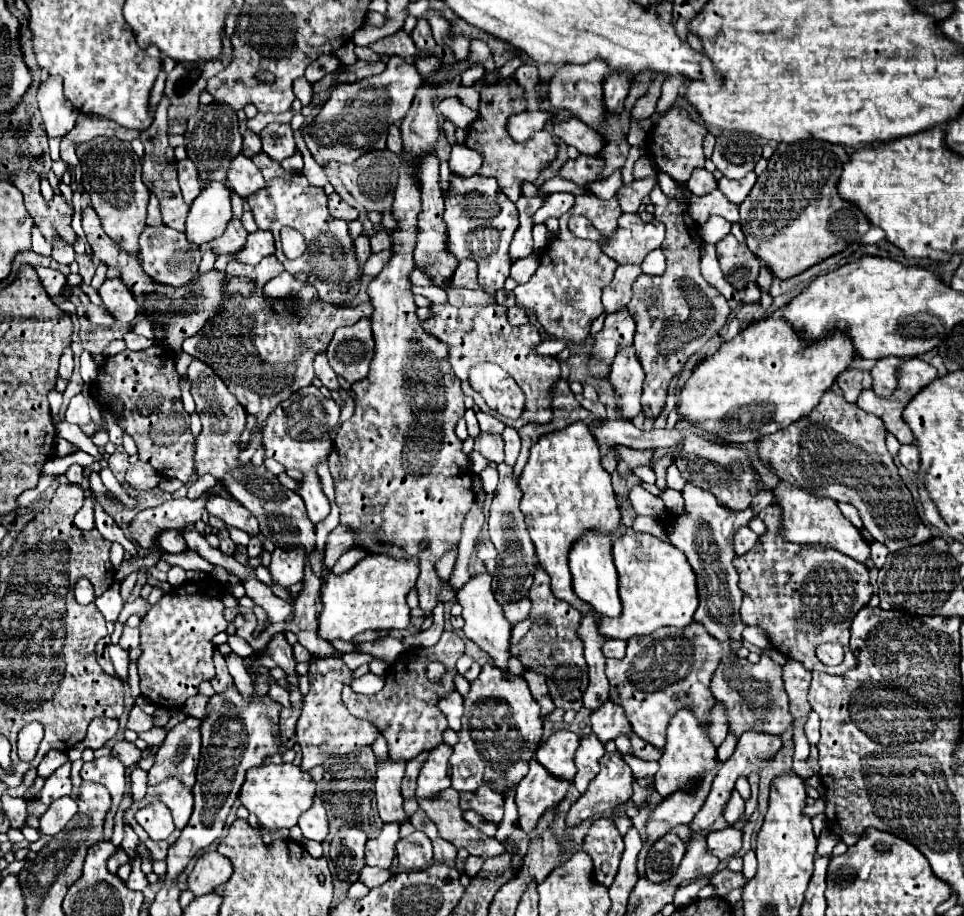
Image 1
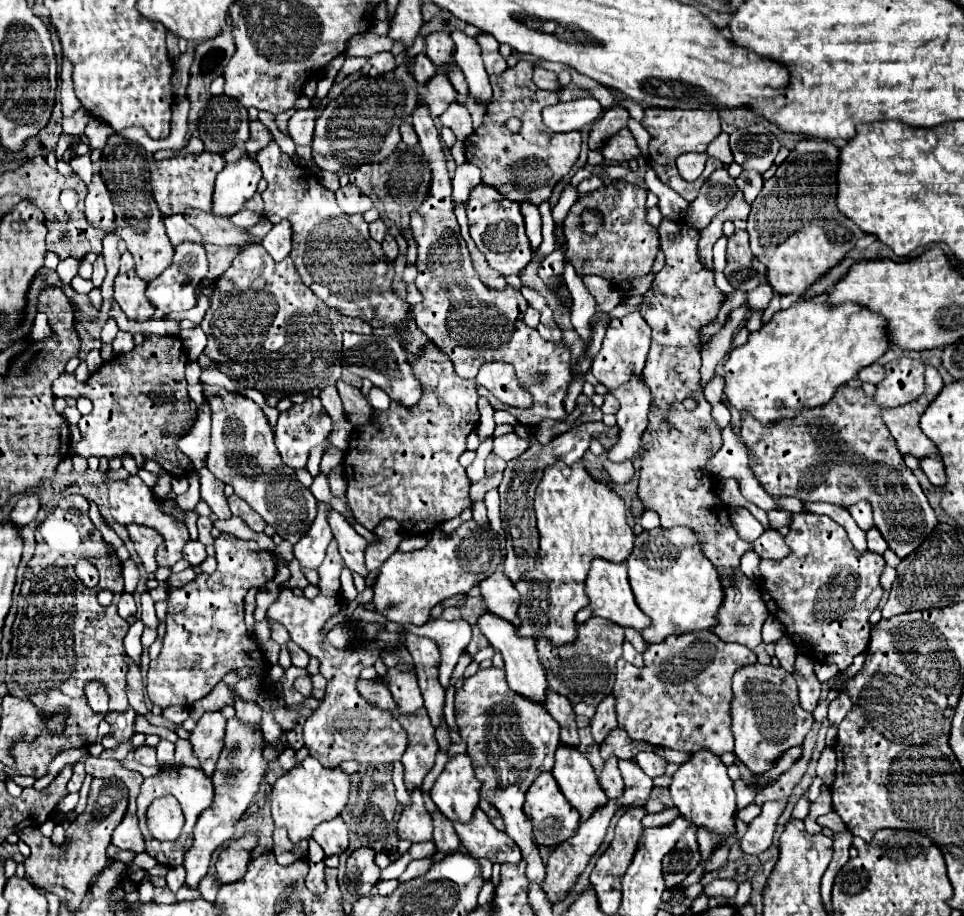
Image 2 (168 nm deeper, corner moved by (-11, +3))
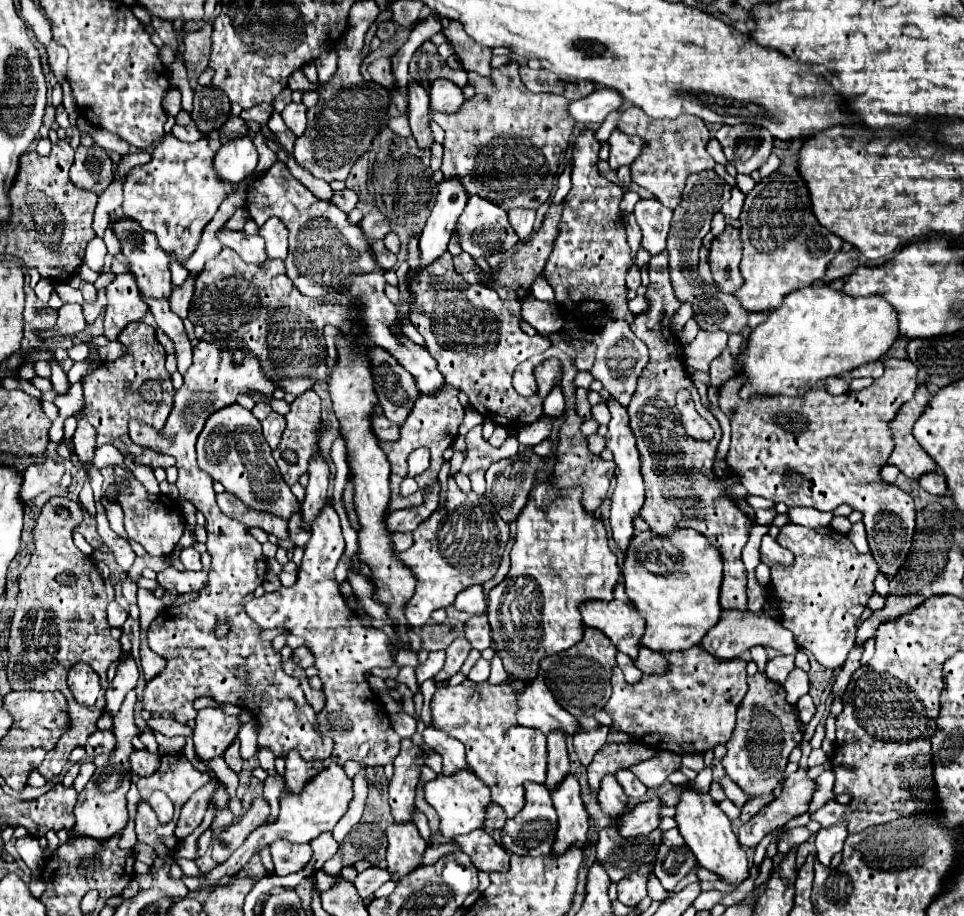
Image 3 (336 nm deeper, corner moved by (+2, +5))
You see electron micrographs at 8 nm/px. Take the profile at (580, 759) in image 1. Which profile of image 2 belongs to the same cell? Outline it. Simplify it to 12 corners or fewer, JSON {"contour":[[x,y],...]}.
{"contour":[[608,761],[600,787],[610,799],[624,793],[618,761]]}

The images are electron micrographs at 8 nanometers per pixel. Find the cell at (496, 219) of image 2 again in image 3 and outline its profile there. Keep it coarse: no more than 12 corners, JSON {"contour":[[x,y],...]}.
{"contour":[[469,197],[457,223],[473,259],[511,251],[519,241],[507,211]]}

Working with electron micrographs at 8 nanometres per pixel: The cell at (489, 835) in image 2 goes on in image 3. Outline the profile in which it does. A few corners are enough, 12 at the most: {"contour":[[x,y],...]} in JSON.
{"contour":[[483,829],[455,837],[487,873],[509,869],[507,851]]}

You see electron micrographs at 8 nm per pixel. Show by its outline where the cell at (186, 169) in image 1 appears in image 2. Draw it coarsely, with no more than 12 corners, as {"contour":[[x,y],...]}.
{"contour":[[220,153],[154,161],[162,217],[210,211]]}

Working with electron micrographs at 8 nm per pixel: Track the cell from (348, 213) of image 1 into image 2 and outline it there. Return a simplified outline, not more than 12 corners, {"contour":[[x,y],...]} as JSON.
{"contour":[[354,185],[336,191],[344,213],[366,213],[372,201]]}

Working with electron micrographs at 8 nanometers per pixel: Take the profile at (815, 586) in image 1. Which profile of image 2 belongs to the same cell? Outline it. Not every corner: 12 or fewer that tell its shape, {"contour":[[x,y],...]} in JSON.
{"contour":[[794,513],[762,599],[802,655],[868,647],[882,555]]}

